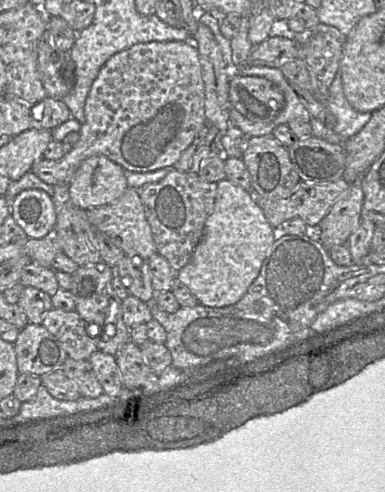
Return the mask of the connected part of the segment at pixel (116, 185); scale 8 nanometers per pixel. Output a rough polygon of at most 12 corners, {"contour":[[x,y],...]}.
{"contour":[[104,155],[85,159],[68,186],[86,211],[118,200],[125,169]]}

